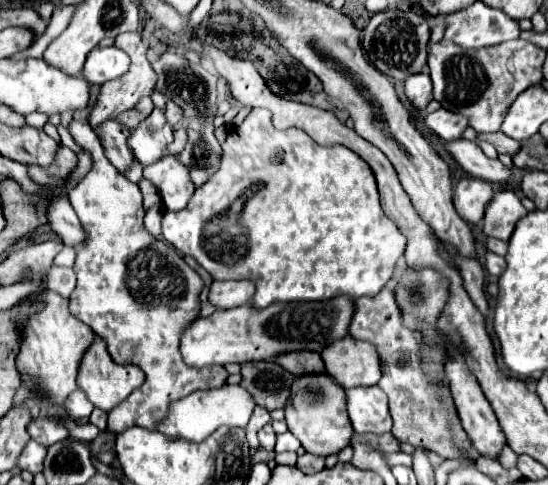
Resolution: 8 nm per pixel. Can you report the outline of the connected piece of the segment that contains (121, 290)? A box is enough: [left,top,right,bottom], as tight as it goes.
[67,121,229,433]

